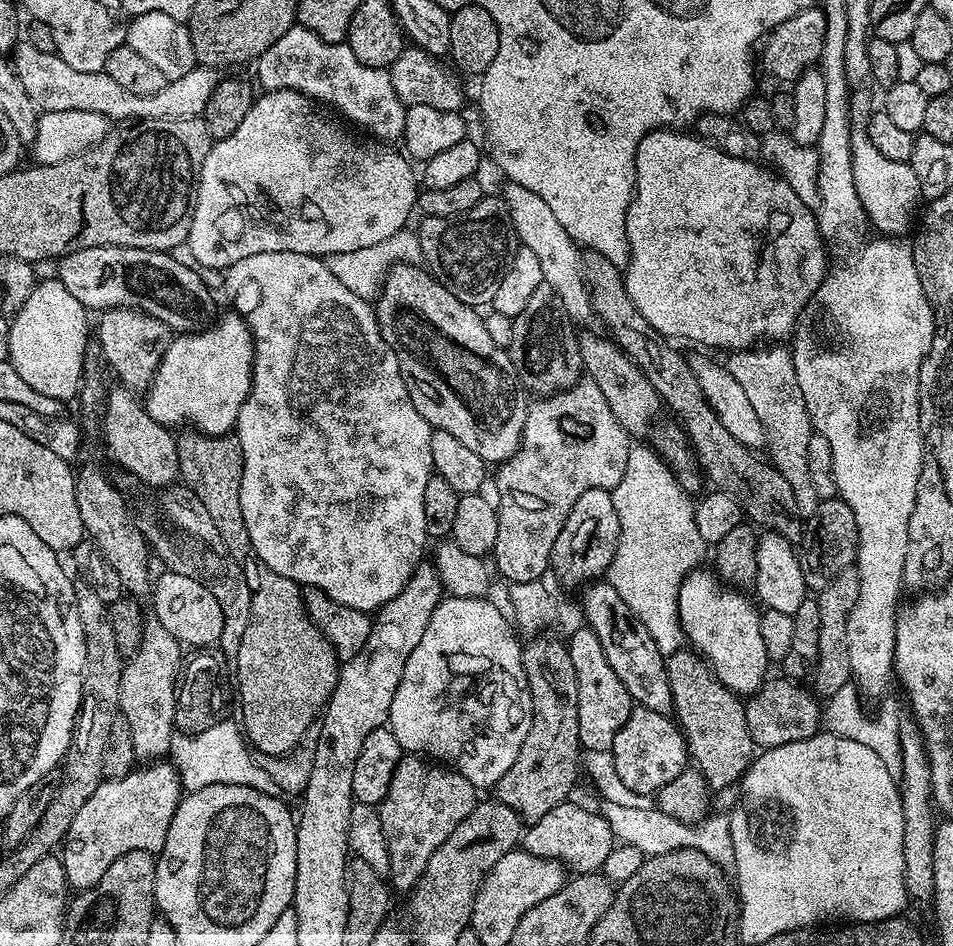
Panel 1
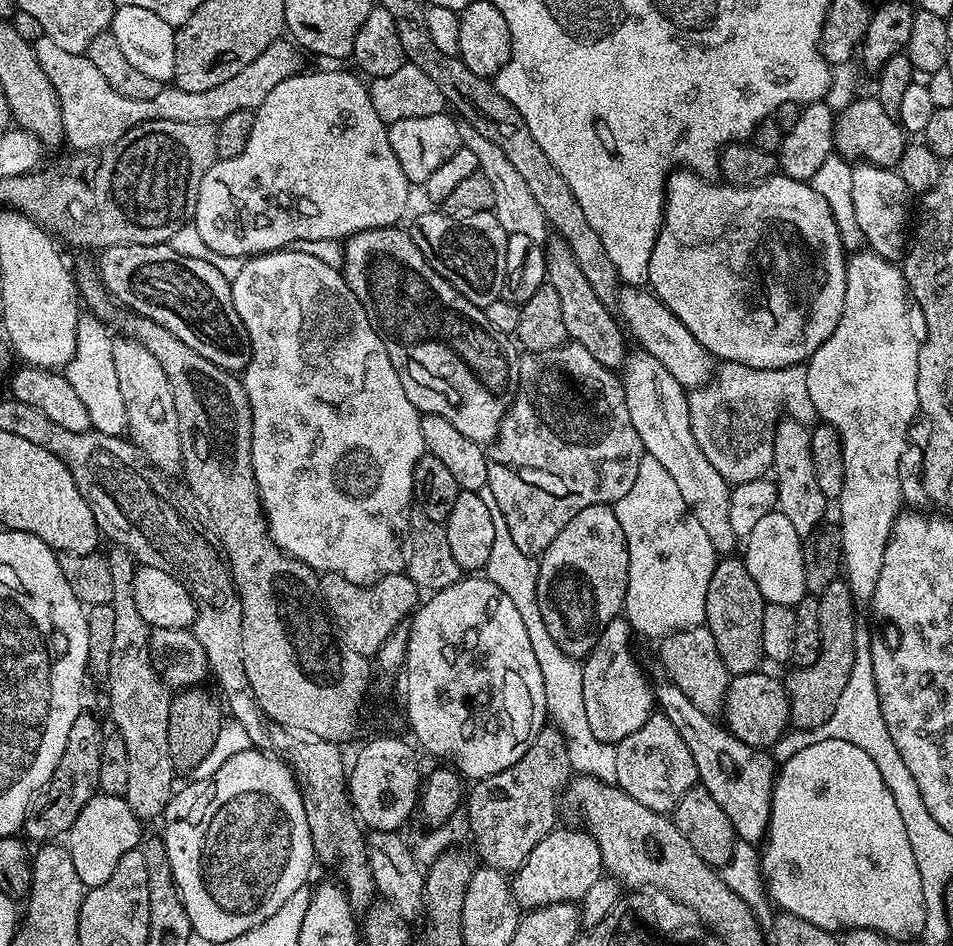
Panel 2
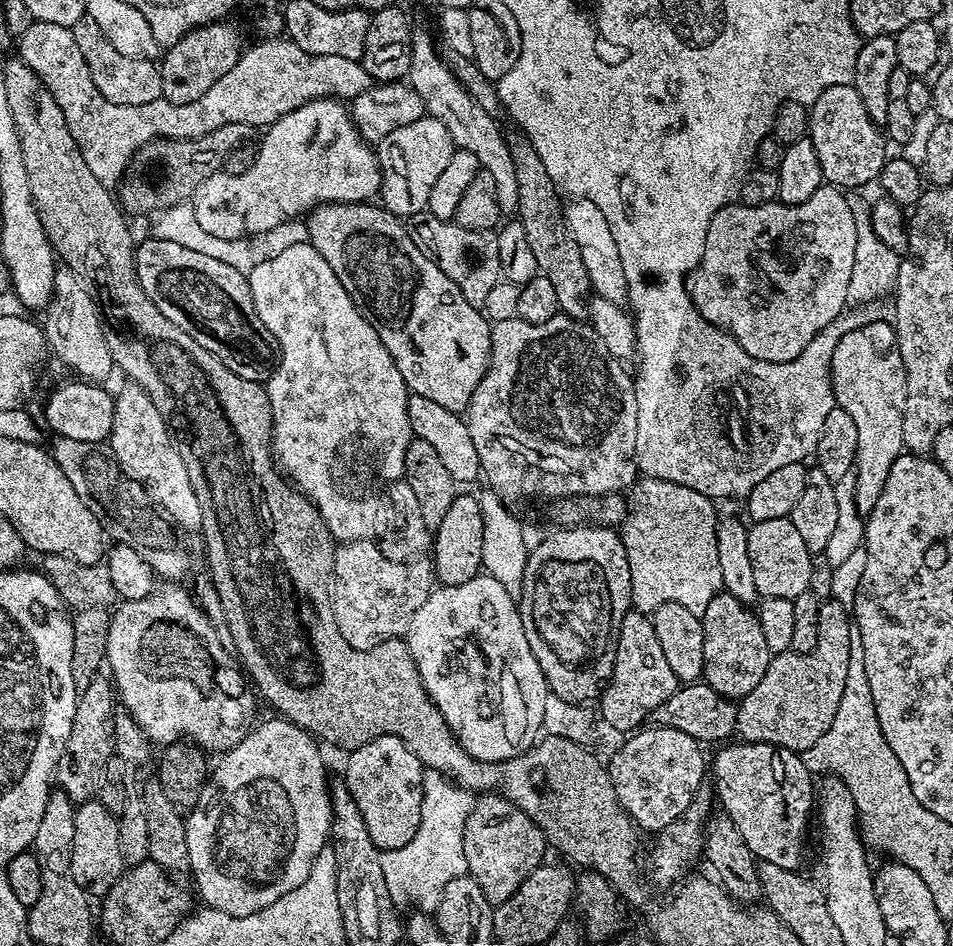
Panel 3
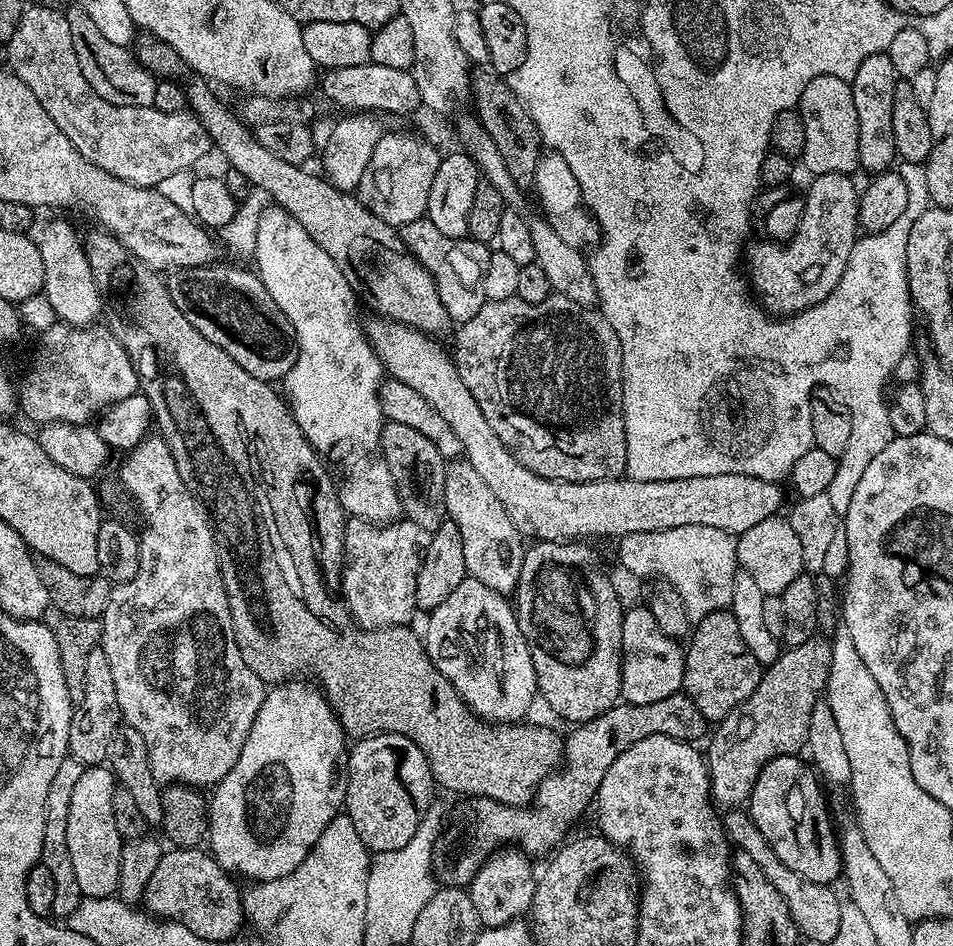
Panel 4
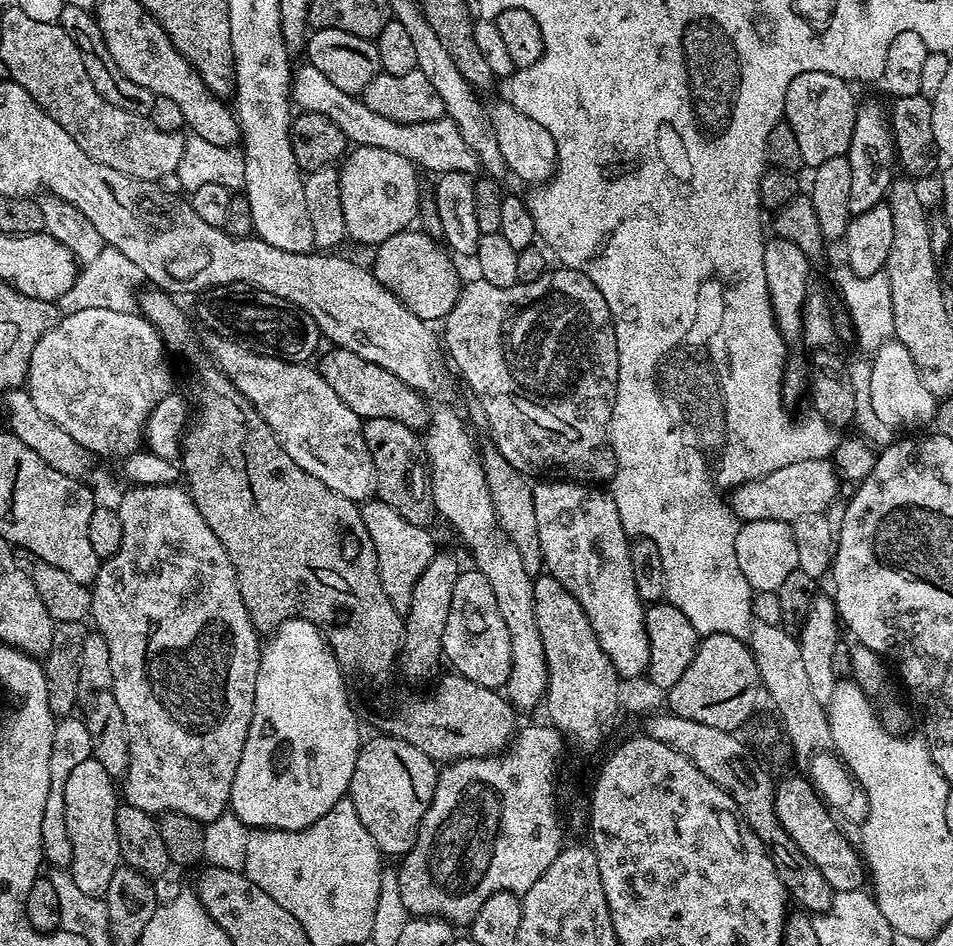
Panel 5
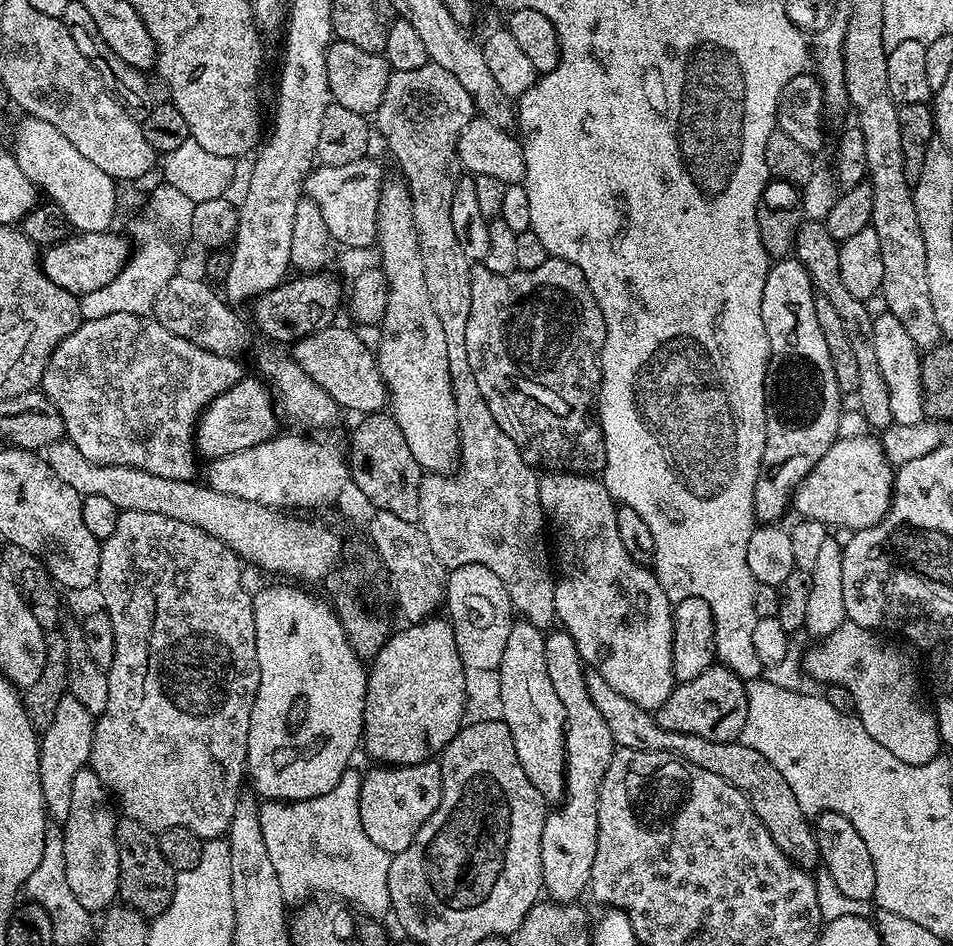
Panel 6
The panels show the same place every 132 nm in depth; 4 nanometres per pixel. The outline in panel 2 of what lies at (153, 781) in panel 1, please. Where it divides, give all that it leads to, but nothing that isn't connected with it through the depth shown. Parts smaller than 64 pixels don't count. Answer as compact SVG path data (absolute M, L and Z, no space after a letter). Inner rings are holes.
M95 794L82 806L81 813L66 833L66 847L70 854L70 862L74 864L74 874L78 874L85 889L102 886L102 882L106 882L106 878L114 874L118 858L122 858L122 854L130 850L141 847L140 828L142 822L130 810L123 796Z

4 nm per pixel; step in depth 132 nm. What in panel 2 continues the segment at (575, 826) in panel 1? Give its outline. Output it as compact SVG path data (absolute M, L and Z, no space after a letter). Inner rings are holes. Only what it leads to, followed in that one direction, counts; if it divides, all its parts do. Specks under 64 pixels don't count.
M553 828L546 838L542 838L542 842L538 842L538 846L534 846L534 850L530 850L524 865L511 877L512 897L521 909L579 902L586 890L600 880L604 863L598 844L589 832L576 828Z

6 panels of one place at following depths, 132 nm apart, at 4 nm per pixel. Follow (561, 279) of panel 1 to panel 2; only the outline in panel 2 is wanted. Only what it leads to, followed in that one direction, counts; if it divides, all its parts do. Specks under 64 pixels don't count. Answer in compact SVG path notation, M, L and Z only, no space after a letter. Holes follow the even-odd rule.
M466 123L460 124L460 142L463 147L473 152L474 158L478 158L479 172L486 174L486 178L490 178L490 186L494 186L494 211L498 222L502 222L508 234L526 234L526 238L533 242L544 244L550 236L548 219L542 214L542 206L538 206L534 194L530 194L522 174L518 174L518 170L514 170L514 165L506 159L506 154L502 154L502 150L498 150L494 142L482 138L482 134L474 130L474 126Z

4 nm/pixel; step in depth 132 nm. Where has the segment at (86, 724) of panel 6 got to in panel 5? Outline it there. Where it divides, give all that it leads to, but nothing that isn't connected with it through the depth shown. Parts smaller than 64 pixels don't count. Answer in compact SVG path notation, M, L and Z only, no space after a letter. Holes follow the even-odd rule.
M75 715L63 717L54 730L54 746L50 754L50 794L46 794L46 807L42 809L42 850L44 859L56 870L68 870L72 867L74 846L70 846L70 829L66 826L66 778L70 770L81 762L93 759L92 738L85 721Z

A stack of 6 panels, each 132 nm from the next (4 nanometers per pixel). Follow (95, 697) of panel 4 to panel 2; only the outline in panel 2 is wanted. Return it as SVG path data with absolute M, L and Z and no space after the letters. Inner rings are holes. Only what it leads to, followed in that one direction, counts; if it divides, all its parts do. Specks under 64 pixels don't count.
M81 710L78 718L74 718L74 726L70 726L70 735L66 740L66 749L56 767L54 774L47 784L33 796L28 813L24 818L23 835L36 844L45 843L53 839L56 834L67 833L72 828L74 820L81 813L82 806L96 794L98 784L98 770L101 766L101 742L103 733L96 729L96 720Z

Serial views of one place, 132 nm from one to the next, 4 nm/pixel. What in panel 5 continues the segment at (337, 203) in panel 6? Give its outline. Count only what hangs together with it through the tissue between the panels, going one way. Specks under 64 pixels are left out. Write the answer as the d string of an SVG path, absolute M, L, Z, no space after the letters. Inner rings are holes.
M378 146L353 147L343 164L344 168L339 169L342 218L346 218L346 230L351 239L375 246L411 225L408 223L415 218L416 212L418 216L422 208L421 173L417 165L402 154L394 154L394 150L382 150Z

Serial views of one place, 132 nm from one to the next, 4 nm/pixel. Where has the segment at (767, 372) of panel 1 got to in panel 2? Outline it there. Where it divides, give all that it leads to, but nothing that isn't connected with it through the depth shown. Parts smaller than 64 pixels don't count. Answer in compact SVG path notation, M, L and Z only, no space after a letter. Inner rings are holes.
M784 418L777 423L774 434L774 458L771 471L776 482L776 503L778 511L790 518L794 530L802 538L807 538L821 527L824 511L830 508L830 501L824 497L818 481L814 479L814 458L810 458L809 425L801 424L799 420Z

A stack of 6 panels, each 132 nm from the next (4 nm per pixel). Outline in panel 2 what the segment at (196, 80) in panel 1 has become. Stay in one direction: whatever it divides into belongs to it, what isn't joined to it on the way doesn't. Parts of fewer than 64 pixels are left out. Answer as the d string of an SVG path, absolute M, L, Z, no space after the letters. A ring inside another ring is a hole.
M46 35L38 37L34 47L38 62L46 78L50 78L60 103L67 147L72 147L77 153L107 149L108 145L118 142L122 134L147 120L219 122L235 111L255 110L264 101L266 94L270 94L270 90L278 86L278 82L297 75L301 67L300 60L296 57L297 49L287 39L281 38L266 46L266 50L262 50L262 54L258 54L258 58L250 62L250 66L242 66L242 70L238 70L234 78L219 83L212 90L191 92L175 86L164 86L158 94L154 94L154 98L139 100L118 94L118 90L114 90L114 86L110 86L110 82L102 78L87 55L70 54L70 50L62 50L58 42Z

